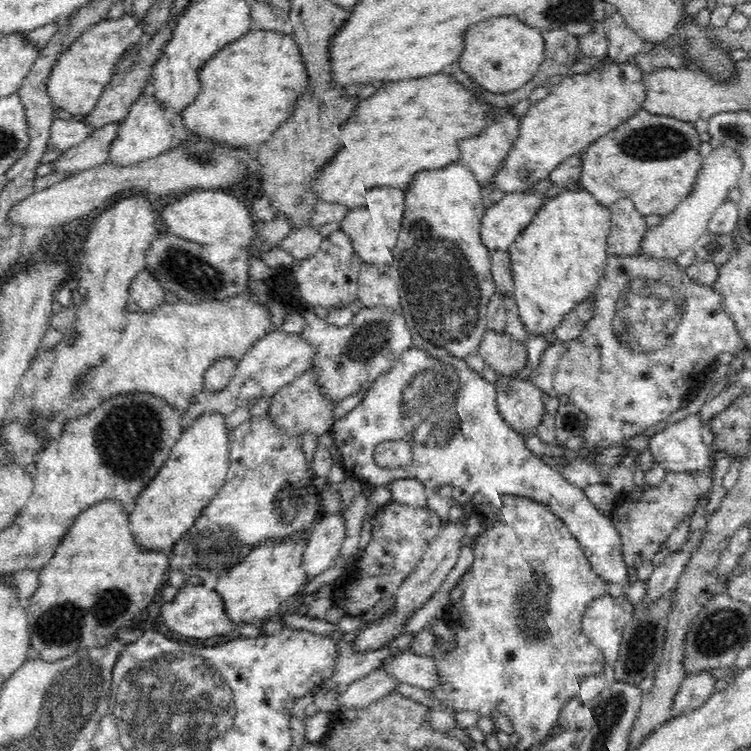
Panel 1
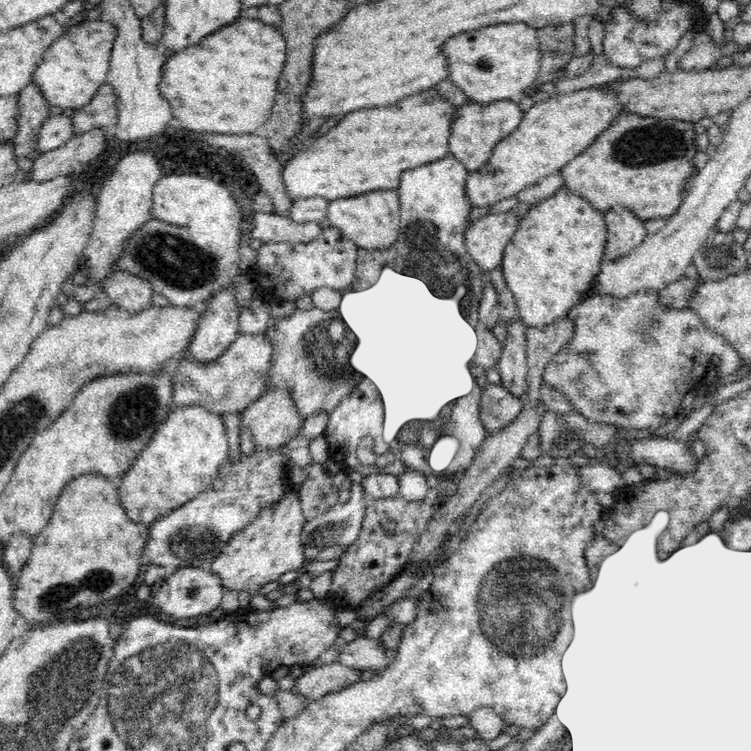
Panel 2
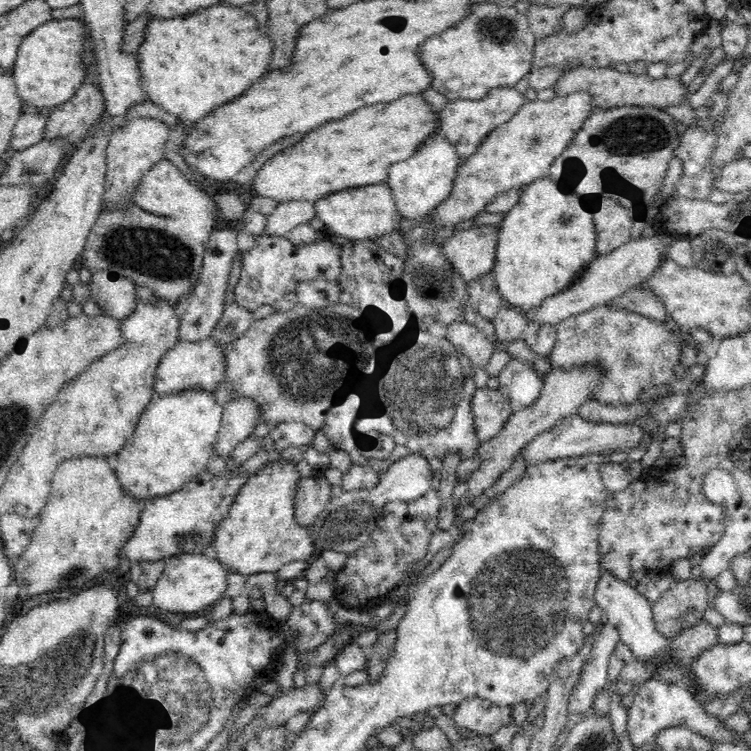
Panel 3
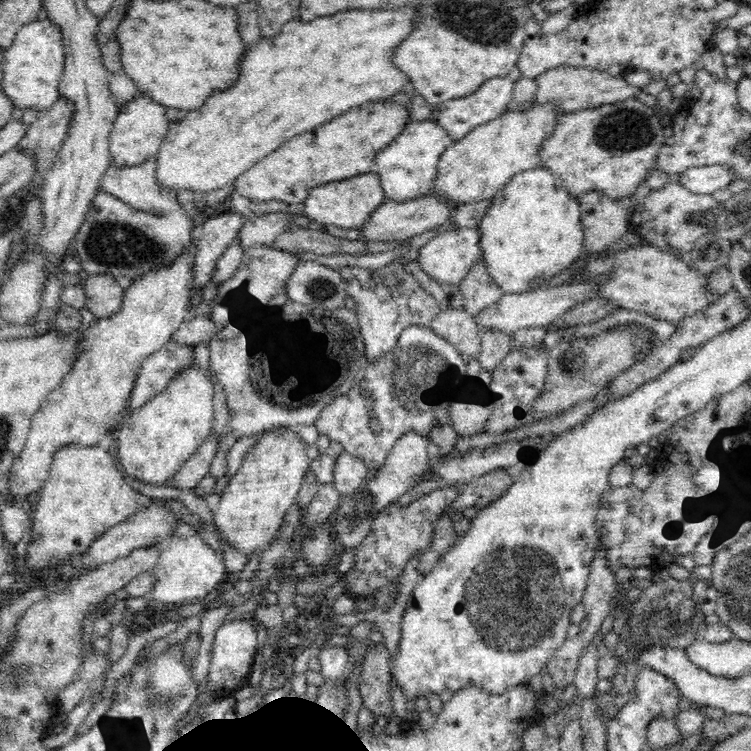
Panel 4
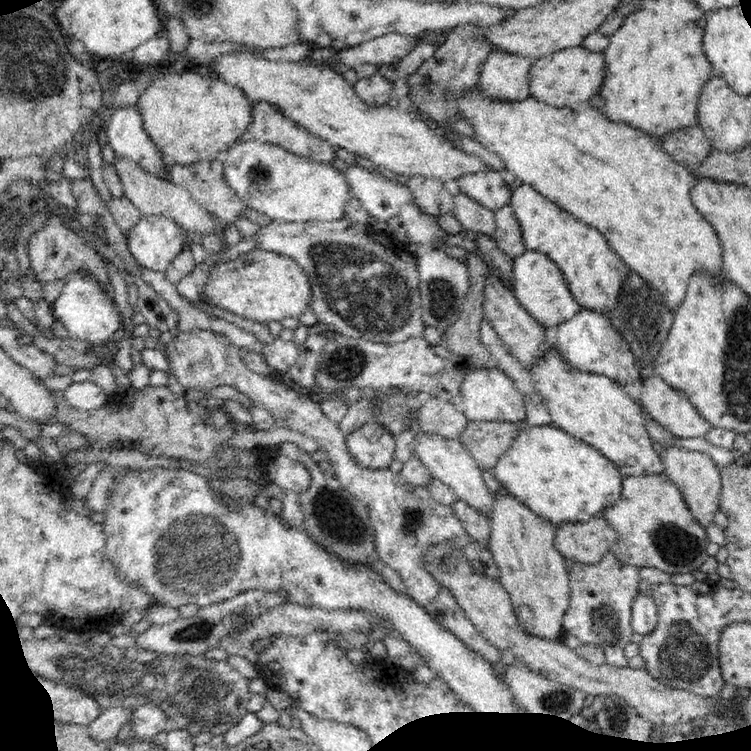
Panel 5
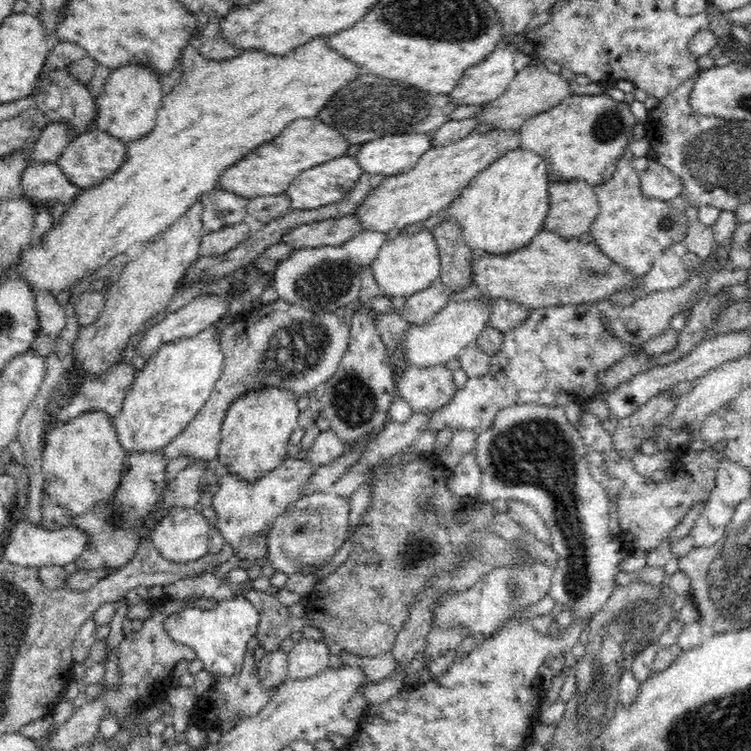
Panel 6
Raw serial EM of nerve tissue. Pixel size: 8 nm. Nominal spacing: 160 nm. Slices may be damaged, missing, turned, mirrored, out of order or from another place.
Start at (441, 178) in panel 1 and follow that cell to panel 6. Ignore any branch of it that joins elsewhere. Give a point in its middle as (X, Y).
(393, 155)

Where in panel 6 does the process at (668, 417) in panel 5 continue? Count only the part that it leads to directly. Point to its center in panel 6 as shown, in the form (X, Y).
(482, 83)

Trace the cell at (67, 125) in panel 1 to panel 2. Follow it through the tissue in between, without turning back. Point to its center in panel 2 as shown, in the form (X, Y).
(58, 131)

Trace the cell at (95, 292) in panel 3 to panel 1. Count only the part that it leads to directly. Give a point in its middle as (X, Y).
(148, 293)

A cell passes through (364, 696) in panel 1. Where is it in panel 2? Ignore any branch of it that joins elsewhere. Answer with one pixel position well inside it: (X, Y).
(312, 684)

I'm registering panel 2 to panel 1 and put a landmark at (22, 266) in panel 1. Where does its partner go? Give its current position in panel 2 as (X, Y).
(24, 262)

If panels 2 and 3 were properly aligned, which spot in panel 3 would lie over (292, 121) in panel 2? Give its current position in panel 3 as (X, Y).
(292, 117)

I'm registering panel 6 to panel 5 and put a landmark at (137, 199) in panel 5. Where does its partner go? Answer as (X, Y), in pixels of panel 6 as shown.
(143, 557)

